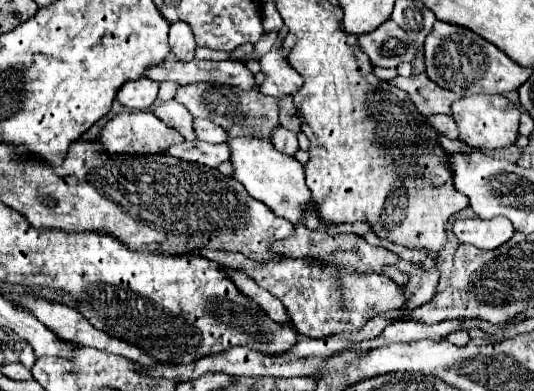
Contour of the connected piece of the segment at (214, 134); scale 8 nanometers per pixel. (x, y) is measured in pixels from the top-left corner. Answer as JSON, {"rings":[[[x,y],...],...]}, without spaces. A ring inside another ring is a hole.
{"rings":[[[194,118],[194,132],[196,132],[196,138],[204,140],[204,142],[212,142],[212,144],[226,142],[224,128],[216,126],[214,122],[210,122],[206,118]]]}

